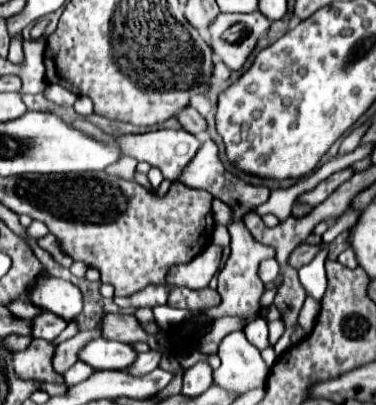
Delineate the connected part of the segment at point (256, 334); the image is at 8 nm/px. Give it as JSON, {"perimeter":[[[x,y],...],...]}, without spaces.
{"perimeter":[[[256,317],[252,323],[248,323],[244,327],[244,333],[246,333],[246,339],[256,345],[258,349],[266,349],[268,347],[268,325],[262,317]]]}

